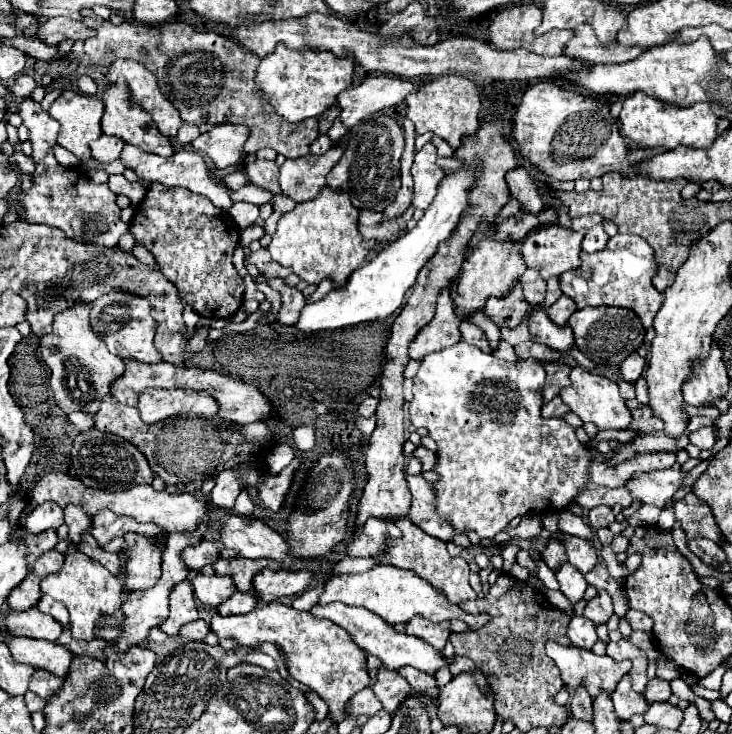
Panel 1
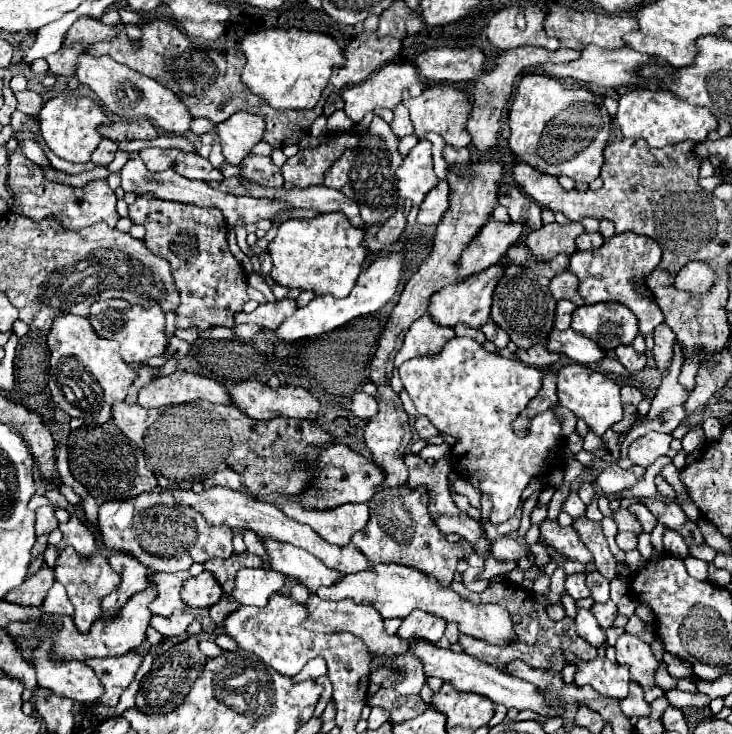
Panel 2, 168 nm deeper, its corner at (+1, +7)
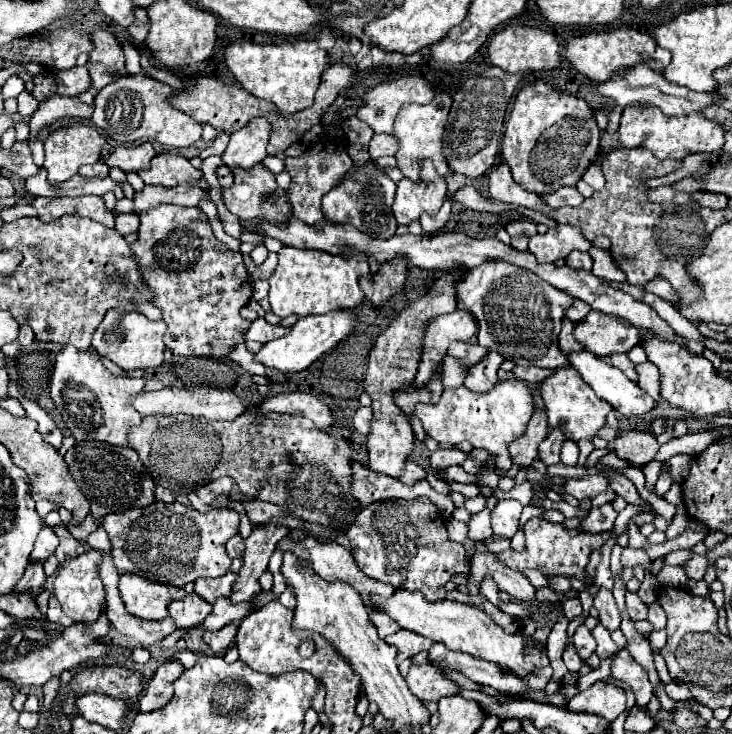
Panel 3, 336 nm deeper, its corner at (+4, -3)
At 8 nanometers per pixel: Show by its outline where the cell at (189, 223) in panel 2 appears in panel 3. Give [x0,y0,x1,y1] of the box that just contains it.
[131,204,253,356]

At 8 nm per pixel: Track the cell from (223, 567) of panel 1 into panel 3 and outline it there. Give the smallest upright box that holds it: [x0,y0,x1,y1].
[195,572,237,604]

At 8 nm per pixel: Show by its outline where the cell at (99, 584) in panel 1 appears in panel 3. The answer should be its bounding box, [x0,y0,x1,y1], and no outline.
[53,550,105,624]

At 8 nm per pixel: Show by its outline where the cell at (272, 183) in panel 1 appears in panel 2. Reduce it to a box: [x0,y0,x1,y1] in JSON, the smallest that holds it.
[240,154,282,188]

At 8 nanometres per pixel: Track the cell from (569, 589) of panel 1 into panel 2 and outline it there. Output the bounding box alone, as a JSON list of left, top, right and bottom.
[566,574,590,600]

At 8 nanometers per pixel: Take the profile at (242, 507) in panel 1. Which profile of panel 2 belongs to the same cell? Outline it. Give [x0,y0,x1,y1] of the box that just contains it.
[243,530,271,570]

